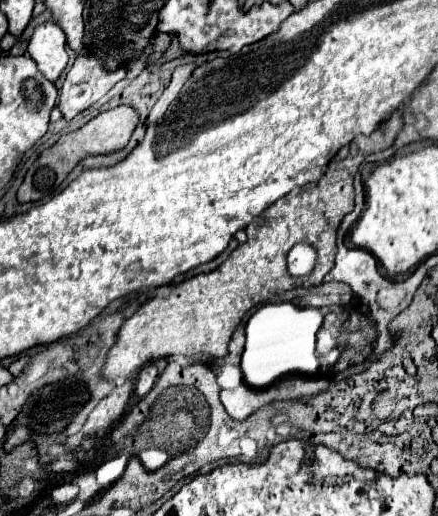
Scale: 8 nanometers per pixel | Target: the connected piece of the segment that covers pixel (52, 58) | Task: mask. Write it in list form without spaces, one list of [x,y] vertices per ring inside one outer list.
[[[53,21],[39,25],[29,41],[27,53],[35,59],[39,71],[55,83],[67,65],[63,29]]]

